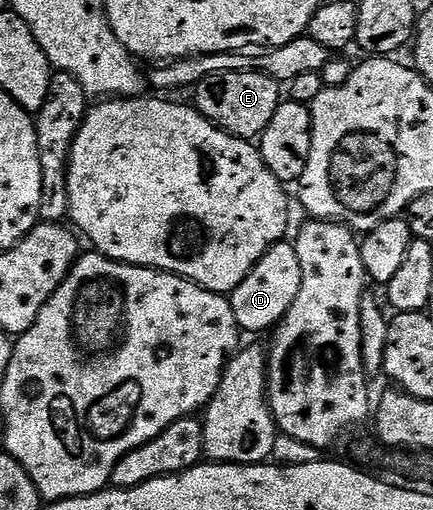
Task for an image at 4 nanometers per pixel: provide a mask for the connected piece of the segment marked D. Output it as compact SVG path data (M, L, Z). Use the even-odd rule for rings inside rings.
M287 240L274 242L265 252L265 256L261 256L261 260L257 260L257 264L249 272L249 276L245 276L245 280L241 280L241 284L237 284L237 288L231 291L229 295L233 316L237 320L240 331L267 329L267 331L270 331L278 326L283 321L283 317L289 312L289 308L293 304L293 300L300 288L301 260L297 260L297 252L294 245Z

